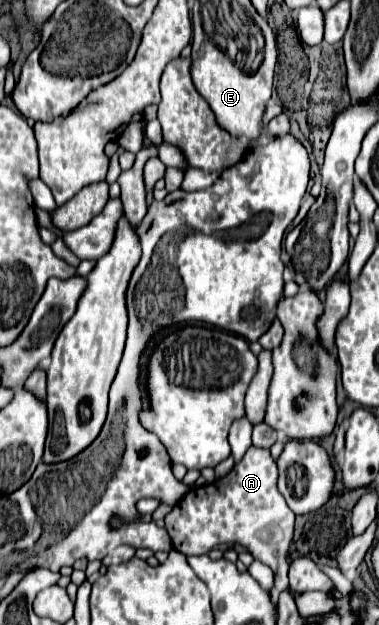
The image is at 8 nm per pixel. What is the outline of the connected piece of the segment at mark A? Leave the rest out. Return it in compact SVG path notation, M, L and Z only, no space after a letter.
M251 446L227 476L191 488L165 516L165 530L173 540L173 548L181 554L193 556L209 554L209 550L219 544L241 544L273 570L277 592L287 590L289 594L299 596L289 588L287 561L293 541L295 514L289 510L285 498L275 490L275 476L277 466L269 450Z

